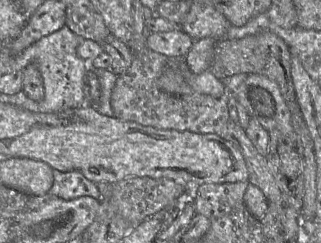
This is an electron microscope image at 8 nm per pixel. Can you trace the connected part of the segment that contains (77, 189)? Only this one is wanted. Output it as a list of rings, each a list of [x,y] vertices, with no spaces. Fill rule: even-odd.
[[[52,169],[53,183],[49,194],[68,200],[79,195],[100,199],[96,183],[87,179],[80,171],[72,169],[60,171]]]

